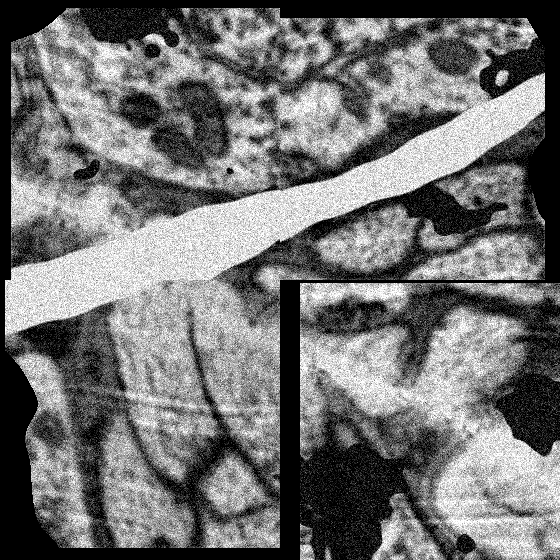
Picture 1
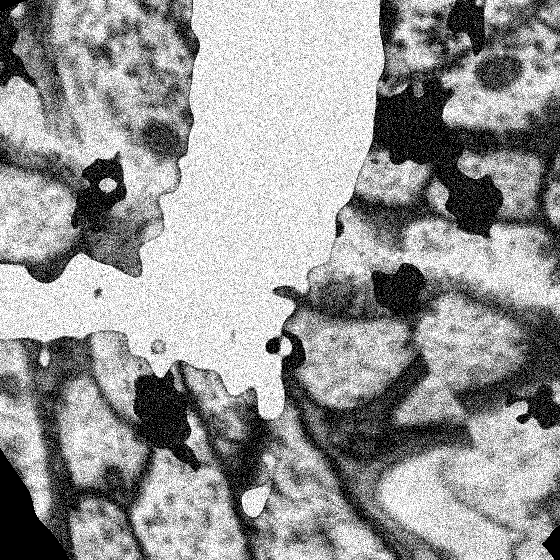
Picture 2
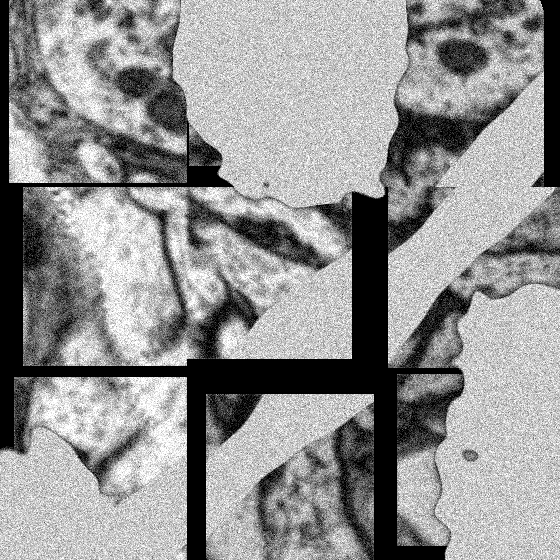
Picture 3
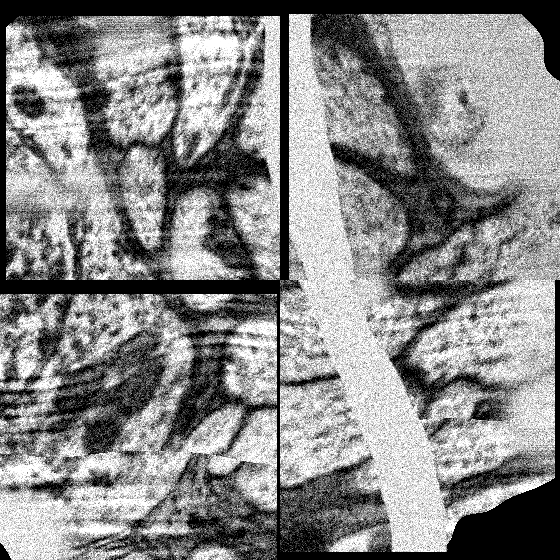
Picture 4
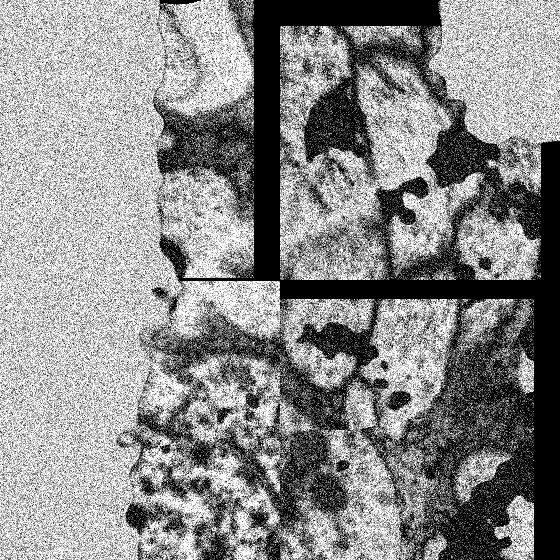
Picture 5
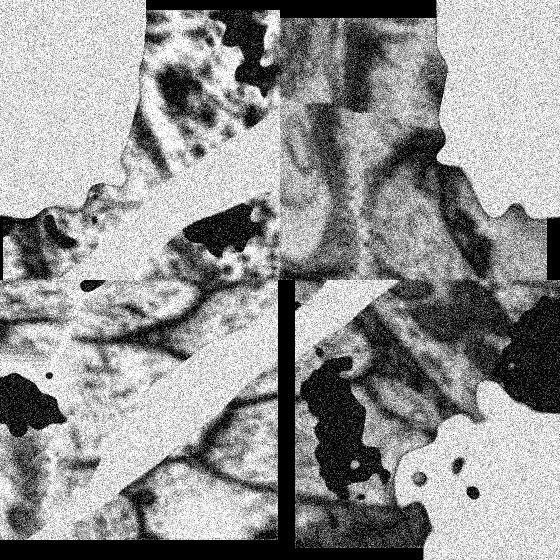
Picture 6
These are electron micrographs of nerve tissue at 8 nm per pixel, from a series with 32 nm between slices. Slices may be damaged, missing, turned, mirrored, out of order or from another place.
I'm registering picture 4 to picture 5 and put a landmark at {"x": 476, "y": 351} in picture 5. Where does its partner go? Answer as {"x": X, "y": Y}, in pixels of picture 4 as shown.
{"x": 337, "y": 496}

